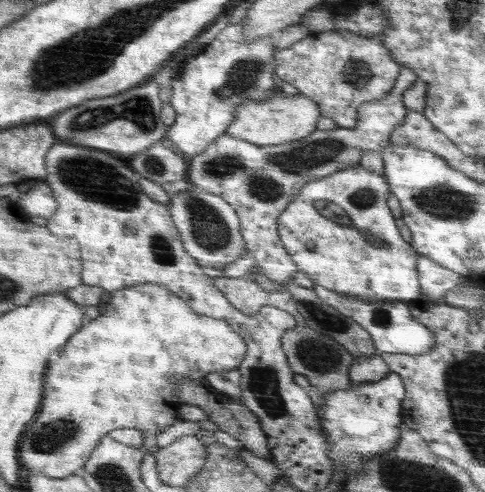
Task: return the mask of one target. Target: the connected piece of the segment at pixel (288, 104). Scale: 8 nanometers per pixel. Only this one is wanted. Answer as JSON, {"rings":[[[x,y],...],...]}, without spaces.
{"rings":[[[277,90],[272,92],[271,97],[265,98],[265,101],[245,100],[244,104],[239,104],[236,120],[229,125],[227,133],[233,138],[245,139],[259,146],[280,145],[299,141],[316,132],[317,120],[320,116],[321,111],[317,101],[301,93],[289,96]]]}

